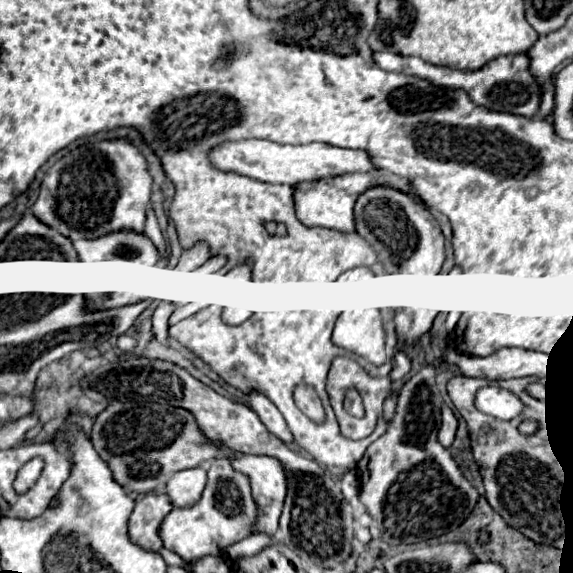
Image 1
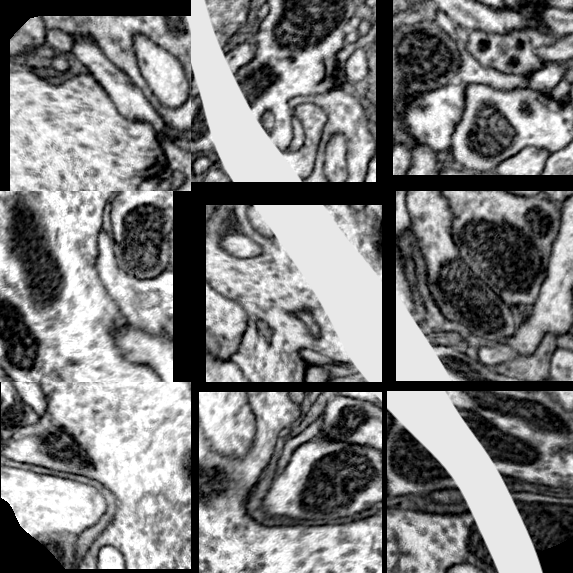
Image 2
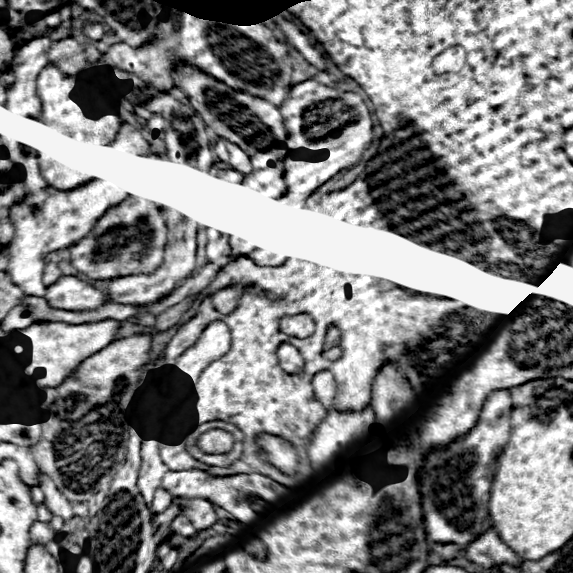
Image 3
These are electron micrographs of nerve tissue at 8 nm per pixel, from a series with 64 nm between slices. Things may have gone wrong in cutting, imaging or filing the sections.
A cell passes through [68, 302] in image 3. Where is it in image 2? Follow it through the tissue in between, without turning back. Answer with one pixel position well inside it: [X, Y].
[525, 166]

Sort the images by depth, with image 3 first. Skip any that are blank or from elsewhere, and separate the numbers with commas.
3, 1, 2

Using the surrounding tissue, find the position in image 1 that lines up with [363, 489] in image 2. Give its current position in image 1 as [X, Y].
[63, 192]

